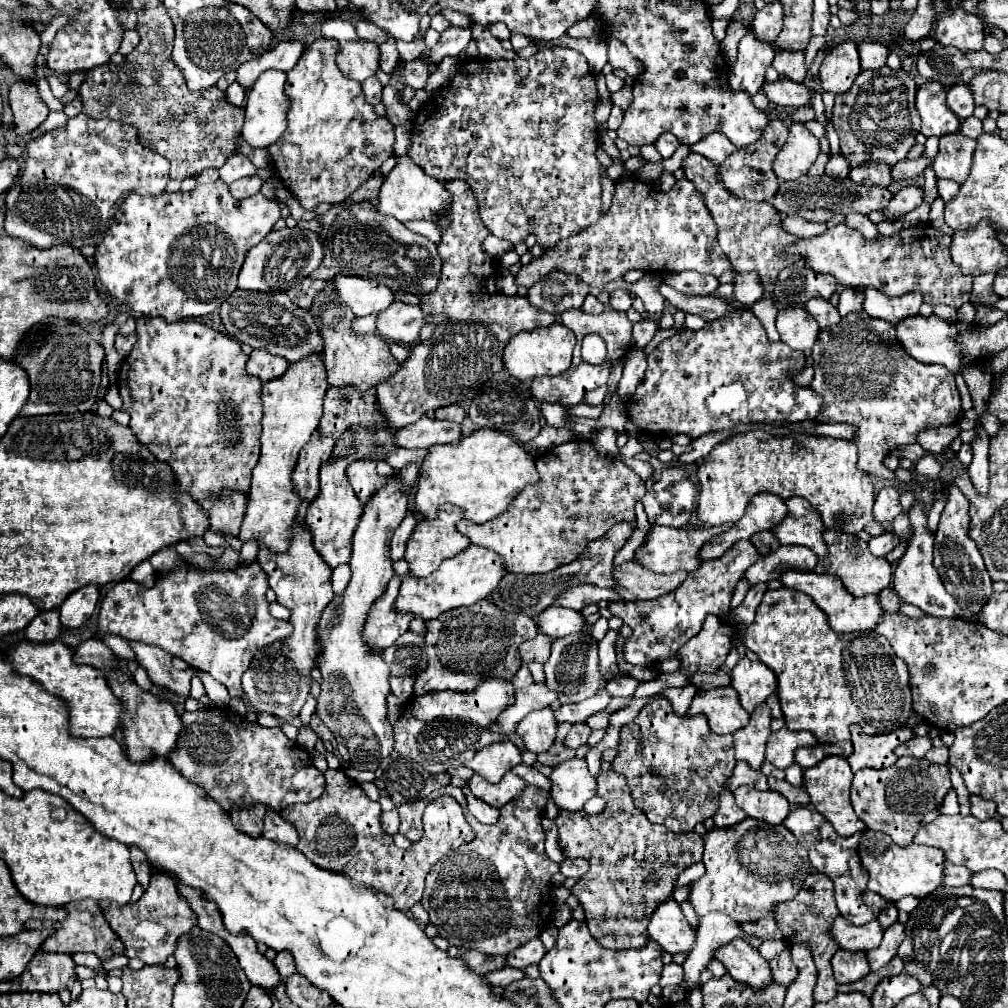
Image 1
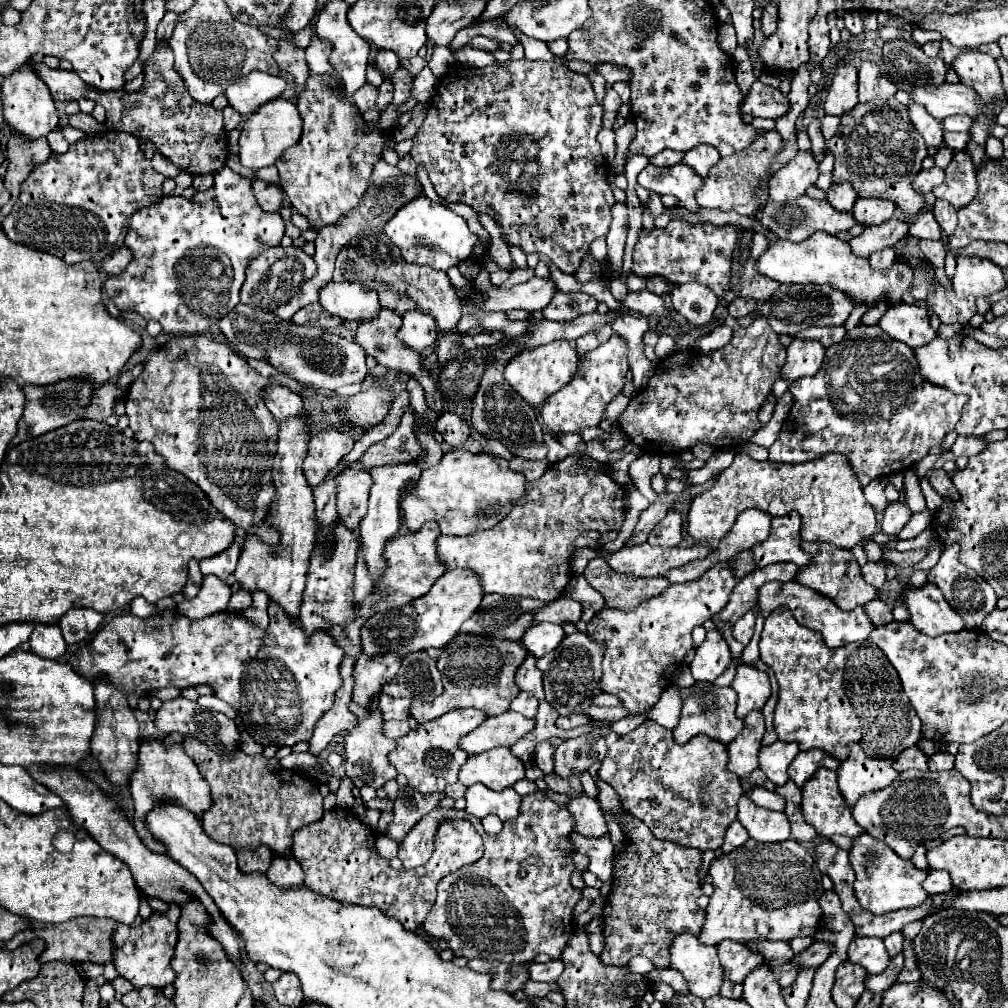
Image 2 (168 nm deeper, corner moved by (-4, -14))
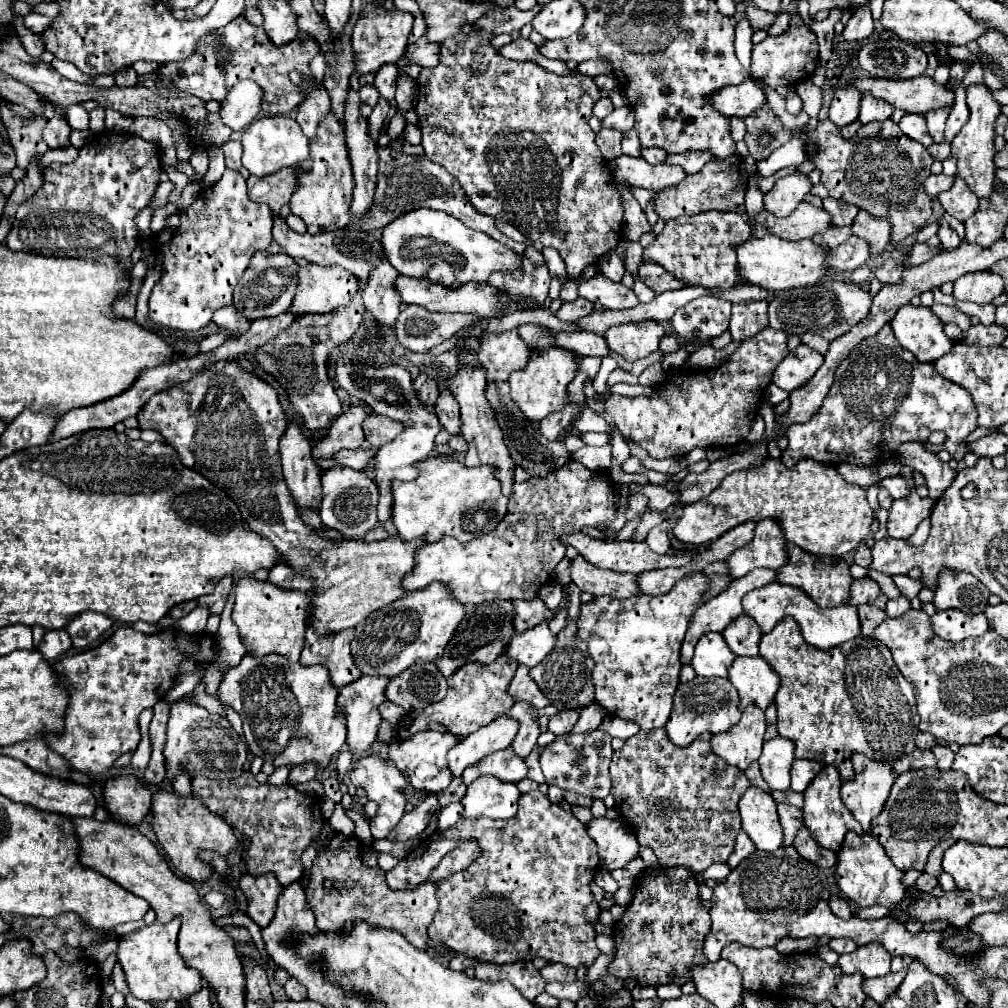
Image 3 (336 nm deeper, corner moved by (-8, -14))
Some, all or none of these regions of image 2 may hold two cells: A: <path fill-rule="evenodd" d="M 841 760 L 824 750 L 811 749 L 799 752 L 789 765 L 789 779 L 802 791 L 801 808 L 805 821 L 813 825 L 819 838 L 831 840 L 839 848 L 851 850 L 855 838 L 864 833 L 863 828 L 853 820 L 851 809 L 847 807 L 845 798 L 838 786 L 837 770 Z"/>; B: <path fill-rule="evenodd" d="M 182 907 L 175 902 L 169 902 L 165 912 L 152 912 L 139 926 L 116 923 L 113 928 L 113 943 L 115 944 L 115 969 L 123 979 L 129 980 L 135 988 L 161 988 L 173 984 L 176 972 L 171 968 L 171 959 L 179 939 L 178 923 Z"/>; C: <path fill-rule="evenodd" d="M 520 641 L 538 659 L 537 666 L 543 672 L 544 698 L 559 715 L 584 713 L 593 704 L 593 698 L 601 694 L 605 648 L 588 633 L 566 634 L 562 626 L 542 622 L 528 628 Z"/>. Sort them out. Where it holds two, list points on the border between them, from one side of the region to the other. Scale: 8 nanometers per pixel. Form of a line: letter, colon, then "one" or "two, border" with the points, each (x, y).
A: two, border (836, 771), (822, 766), (801, 788)
B: one
C: two, border (568, 634), (552, 651), (537, 658)

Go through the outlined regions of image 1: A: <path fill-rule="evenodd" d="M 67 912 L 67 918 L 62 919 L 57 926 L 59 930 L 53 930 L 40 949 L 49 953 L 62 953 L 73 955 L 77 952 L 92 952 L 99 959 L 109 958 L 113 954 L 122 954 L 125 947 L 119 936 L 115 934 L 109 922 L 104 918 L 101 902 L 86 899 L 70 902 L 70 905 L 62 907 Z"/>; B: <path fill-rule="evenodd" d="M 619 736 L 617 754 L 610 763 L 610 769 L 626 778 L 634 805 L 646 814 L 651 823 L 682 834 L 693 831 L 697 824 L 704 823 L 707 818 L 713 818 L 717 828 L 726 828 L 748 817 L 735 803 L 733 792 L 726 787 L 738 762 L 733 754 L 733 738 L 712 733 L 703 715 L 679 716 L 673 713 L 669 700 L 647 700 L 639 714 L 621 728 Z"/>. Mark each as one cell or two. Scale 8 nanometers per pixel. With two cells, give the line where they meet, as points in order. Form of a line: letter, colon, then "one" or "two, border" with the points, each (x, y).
A: one
B: two, border (726, 787), (719, 793), (718, 807), (713, 817)

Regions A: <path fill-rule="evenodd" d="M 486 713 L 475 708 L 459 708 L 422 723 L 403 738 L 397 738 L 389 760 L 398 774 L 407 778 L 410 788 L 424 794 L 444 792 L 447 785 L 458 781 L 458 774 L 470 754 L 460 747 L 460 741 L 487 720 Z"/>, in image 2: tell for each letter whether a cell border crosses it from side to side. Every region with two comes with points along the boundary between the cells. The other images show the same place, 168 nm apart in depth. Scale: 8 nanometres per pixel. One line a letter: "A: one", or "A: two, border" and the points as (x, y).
A: one

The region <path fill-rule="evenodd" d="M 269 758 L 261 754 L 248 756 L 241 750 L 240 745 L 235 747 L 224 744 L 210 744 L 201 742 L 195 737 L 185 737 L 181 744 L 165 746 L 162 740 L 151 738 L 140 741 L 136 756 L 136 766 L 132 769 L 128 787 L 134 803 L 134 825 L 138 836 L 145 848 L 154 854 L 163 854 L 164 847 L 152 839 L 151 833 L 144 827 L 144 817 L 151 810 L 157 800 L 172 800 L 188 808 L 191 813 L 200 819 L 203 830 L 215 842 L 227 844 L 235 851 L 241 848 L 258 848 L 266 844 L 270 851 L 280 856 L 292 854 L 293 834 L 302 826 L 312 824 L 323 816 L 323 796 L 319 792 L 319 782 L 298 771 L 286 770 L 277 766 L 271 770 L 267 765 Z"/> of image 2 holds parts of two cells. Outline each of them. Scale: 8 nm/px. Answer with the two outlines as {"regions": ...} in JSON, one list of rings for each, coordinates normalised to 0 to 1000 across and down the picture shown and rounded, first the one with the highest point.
{"regions":[[[[189,730],[184,731],[181,737],[197,763],[199,771],[207,777],[210,798],[201,806],[198,815],[209,833],[225,837],[233,844],[239,841],[253,842],[264,837],[270,846],[285,849],[290,847],[293,823],[319,812],[321,792],[316,786],[316,776],[304,767],[284,764],[279,760],[269,764],[265,759],[267,752],[263,752],[260,747],[246,750],[239,744],[238,739],[226,741],[222,738],[208,738]]],[[[150,732],[148,734],[139,735],[138,745],[135,750],[135,760],[131,763],[127,781],[133,797],[133,818],[137,829],[144,841],[153,847],[162,847],[163,840],[151,832],[150,826],[143,820],[143,811],[150,804],[152,798],[156,794],[171,794],[187,802],[195,812],[200,813],[200,808],[207,799],[210,798],[207,777],[199,771],[197,763],[188,752],[182,737],[164,740],[161,734]]]]}

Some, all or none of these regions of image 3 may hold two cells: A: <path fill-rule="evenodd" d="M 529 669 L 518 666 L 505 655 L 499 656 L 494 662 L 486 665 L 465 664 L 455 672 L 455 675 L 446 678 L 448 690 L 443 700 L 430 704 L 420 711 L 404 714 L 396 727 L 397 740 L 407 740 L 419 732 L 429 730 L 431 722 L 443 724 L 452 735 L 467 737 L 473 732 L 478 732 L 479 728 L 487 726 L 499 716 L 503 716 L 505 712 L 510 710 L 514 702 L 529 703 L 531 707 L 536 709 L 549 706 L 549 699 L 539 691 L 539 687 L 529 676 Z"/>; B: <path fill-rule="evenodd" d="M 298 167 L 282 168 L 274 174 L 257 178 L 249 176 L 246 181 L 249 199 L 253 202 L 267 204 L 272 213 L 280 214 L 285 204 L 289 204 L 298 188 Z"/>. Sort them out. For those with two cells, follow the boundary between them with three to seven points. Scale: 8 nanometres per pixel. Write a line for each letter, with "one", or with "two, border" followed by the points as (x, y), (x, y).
A: two, border (519, 666), (506, 687), (506, 691), (515, 701)
B: one

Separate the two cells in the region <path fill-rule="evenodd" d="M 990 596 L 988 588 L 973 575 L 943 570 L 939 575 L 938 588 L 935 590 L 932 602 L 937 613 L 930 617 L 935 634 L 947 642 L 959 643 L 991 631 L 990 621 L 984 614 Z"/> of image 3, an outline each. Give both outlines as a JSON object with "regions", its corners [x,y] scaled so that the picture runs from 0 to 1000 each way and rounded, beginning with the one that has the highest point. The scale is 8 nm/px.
{"regions":[[[[936,565],[925,597],[930,606],[946,604],[959,609],[976,608],[983,587],[965,570]]],[[[942,604],[930,606],[927,611],[923,612],[923,615],[928,629],[944,638],[975,631],[984,624],[976,608],[959,609]]]]}

